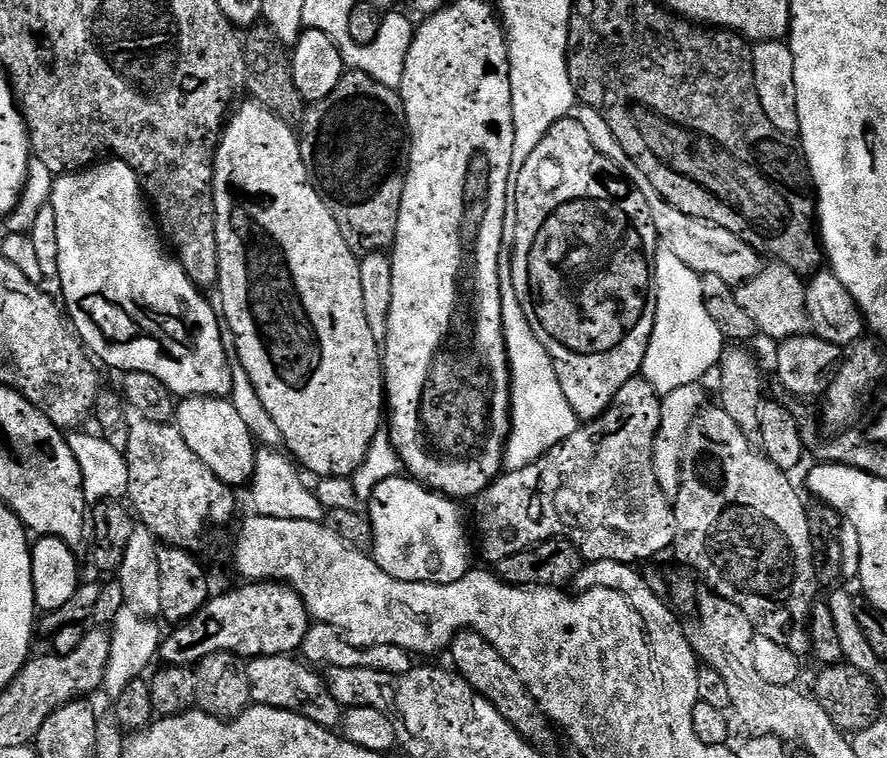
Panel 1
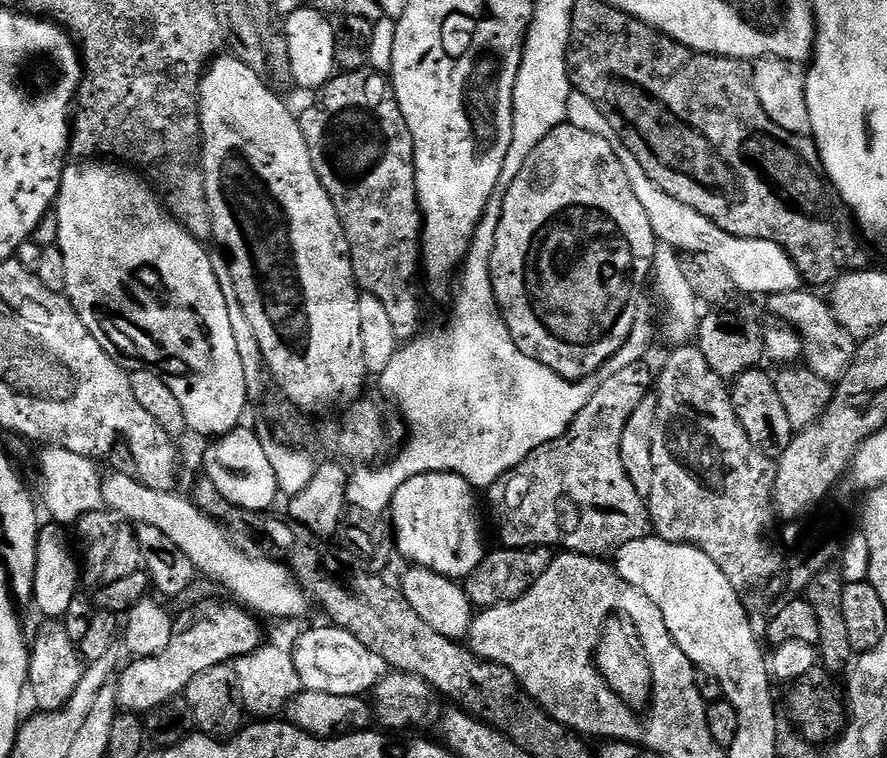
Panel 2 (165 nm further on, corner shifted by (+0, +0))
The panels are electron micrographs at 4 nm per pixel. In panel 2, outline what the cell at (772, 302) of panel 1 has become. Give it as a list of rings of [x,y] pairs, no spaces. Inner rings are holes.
[[[804,291],[779,292],[767,297],[768,312],[780,320],[785,320],[796,331],[793,333],[803,341],[802,356],[809,370],[818,374],[818,378],[838,382],[856,356],[857,341],[834,319],[831,308],[821,297],[819,300],[814,293]]]

